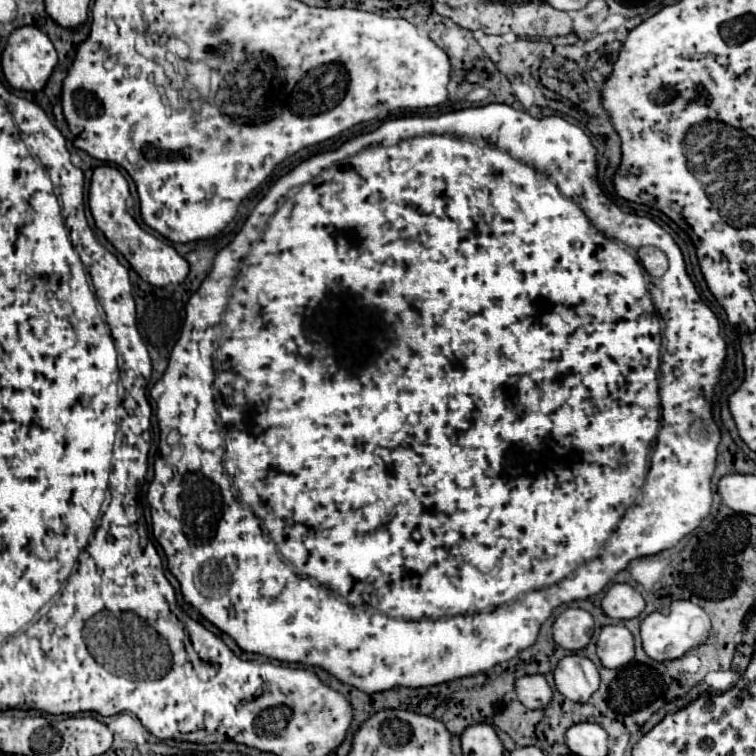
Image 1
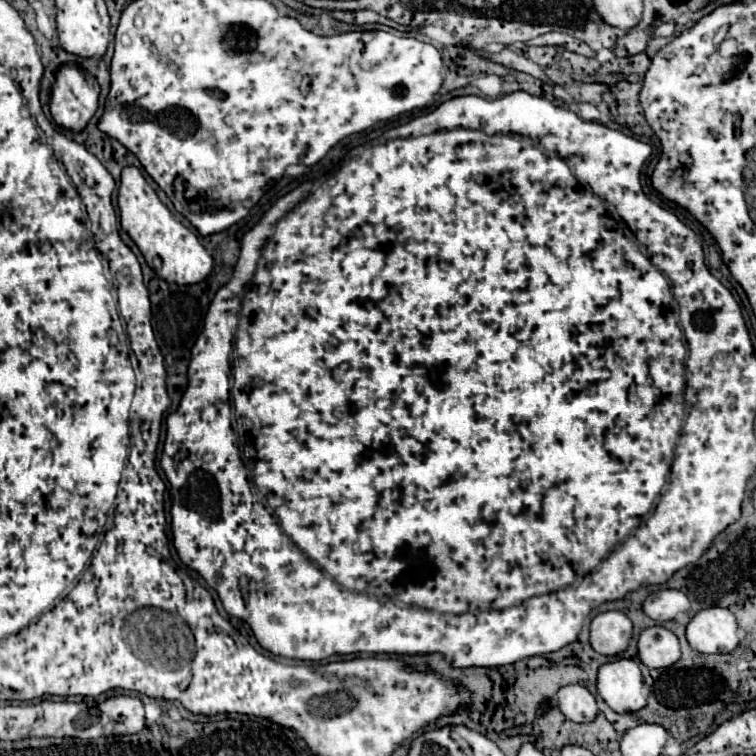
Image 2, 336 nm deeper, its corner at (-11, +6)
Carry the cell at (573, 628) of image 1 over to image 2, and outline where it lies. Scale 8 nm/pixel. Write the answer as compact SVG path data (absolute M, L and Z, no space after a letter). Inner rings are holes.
M603 612L591 622L591 646L603 656L625 652L631 636L633 624L623 612Z

